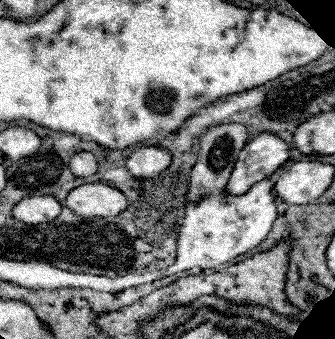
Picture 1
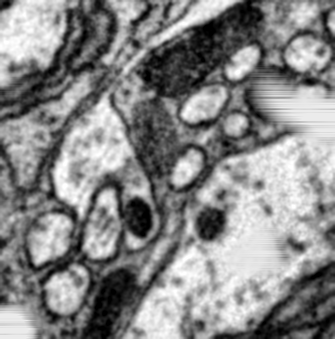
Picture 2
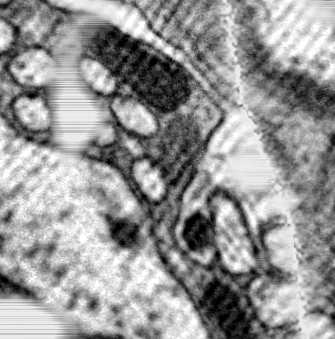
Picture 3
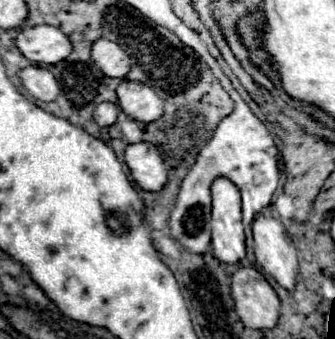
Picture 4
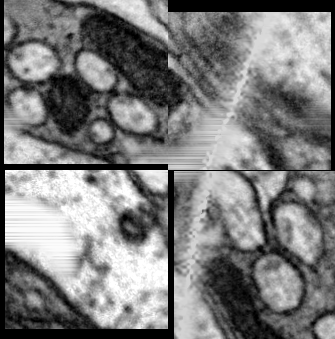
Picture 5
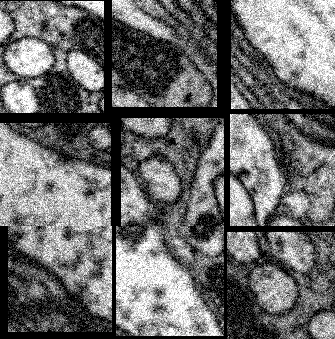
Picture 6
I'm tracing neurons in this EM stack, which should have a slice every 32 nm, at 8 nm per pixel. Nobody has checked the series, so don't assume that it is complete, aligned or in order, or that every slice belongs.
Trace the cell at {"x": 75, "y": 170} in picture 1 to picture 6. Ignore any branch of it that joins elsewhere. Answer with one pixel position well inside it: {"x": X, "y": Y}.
{"x": 101, "y": 138}

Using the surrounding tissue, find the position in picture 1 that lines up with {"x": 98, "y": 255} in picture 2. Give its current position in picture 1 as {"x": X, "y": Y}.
{"x": 278, "y": 142}

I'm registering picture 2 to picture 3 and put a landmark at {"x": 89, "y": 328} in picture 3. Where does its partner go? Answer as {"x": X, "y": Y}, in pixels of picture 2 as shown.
{"x": 242, "y": 323}

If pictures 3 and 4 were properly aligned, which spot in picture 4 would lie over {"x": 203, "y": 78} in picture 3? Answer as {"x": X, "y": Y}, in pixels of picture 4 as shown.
{"x": 218, "y": 66}

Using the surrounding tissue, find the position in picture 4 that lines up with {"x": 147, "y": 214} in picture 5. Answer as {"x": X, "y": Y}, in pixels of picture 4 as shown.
{"x": 135, "y": 213}

